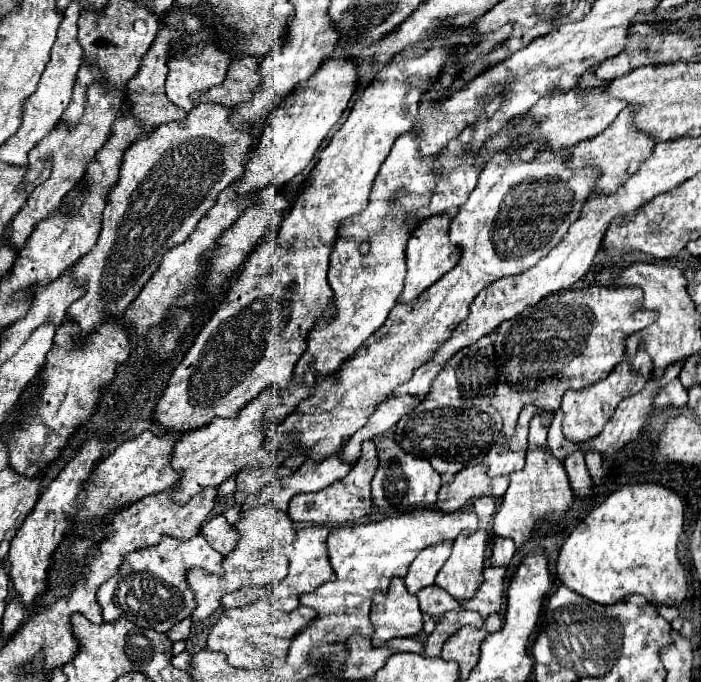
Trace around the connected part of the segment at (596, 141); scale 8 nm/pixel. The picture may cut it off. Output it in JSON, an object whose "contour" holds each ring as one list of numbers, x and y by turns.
{"contour":[[632,106,624,108,624,112,618,114,618,118,598,136,594,136,592,140,584,140,580,144,574,146,572,150,572,158,568,164,572,164,572,168,584,168,584,164,594,164,598,168,604,168,602,176,596,180,596,194,612,194,616,192,638,168,644,160,648,160,654,152,656,142,646,134,640,132,634,124,632,124]]}

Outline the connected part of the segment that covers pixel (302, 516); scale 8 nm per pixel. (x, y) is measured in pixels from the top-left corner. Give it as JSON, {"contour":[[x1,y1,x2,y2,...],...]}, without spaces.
{"contour":[[316,494,294,496,288,508,288,514,294,522,316,522]]}

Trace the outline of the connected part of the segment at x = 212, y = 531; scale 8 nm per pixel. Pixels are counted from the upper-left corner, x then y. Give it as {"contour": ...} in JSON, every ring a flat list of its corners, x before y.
{"contour":[[214,516,204,528,202,528,202,536,208,540,208,544,212,548,216,548,216,552,220,552,222,556,230,554,238,540,240,534,236,532,236,528,232,528,224,516]]}

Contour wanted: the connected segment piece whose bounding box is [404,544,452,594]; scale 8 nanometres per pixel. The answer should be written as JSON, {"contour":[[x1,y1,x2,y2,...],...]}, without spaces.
{"contour":[[438,544,436,548,426,548,424,552,420,552,416,556,416,560,410,566,408,576,404,578,410,594,416,594,422,588,434,584,436,574,440,572,440,568,444,566,444,562,450,556,450,548,452,548,452,544]]}

